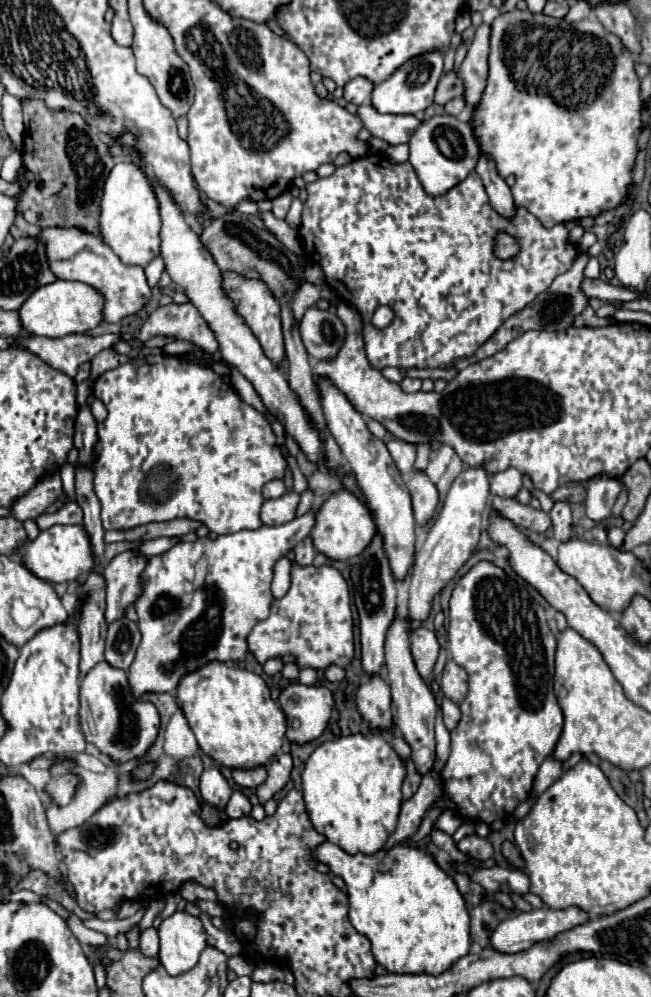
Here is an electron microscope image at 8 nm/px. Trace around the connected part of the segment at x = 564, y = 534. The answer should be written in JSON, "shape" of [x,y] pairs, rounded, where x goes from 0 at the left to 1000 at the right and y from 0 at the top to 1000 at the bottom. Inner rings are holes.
{"shape":[[[853,504],[846,512],[846,522],[849,522],[849,538],[856,544],[874,542],[877,540],[877,512],[871,504]]]}

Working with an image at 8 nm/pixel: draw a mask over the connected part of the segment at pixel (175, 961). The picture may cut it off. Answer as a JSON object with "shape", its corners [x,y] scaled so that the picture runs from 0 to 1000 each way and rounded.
{"shape":[[[269,915],[250,923],[244,929],[244,941],[244,965],[263,979],[293,973],[318,949],[318,937],[309,923],[287,915]]]}

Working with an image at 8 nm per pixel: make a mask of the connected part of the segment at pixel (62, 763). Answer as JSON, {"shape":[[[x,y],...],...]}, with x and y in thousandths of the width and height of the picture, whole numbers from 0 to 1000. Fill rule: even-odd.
{"shape":[[[81,756],[81,766],[75,768],[75,784],[69,786],[66,794],[75,798],[75,804],[97,810],[103,808],[124,784],[124,778],[115,774],[112,760],[100,756]]]}

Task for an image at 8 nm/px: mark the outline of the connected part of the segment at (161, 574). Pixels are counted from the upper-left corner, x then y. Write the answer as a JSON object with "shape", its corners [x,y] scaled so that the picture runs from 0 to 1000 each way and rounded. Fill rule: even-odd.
{"shape":[[[475,512],[472,516],[459,518],[459,520],[450,520],[447,524],[441,526],[432,526],[432,528],[401,528],[398,532],[373,532],[373,534],[361,534],[361,536],[349,536],[349,538],[336,538],[333,542],[324,542],[324,540],[306,540],[303,544],[275,544],[269,546],[263,552],[257,552],[253,556],[244,556],[244,558],[235,558],[220,574],[220,598],[207,604],[207,612],[214,616],[214,632],[217,632],[217,646],[210,650],[210,658],[198,670],[198,686],[201,686],[201,692],[207,698],[217,698],[223,694],[263,694],[272,690],[275,682],[281,676],[290,676],[303,670],[309,670],[312,666],[324,664],[324,662],[339,662],[339,664],[370,664],[376,662],[379,658],[379,636],[386,634],[386,630],[398,624],[398,622],[407,622],[413,618],[413,608],[416,608],[416,580],[419,580],[419,566],[435,558],[441,556],[456,544],[462,544],[465,540],[475,538],[478,530],[484,528],[484,512]]]}

